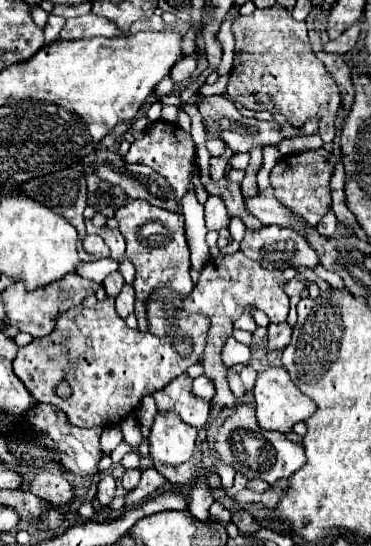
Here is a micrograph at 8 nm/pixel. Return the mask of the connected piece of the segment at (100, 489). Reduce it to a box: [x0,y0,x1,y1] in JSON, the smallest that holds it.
[97,474,115,506]

